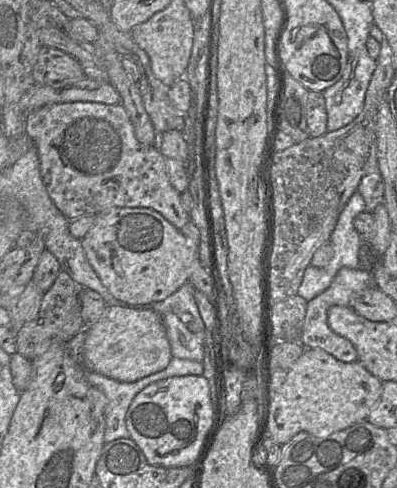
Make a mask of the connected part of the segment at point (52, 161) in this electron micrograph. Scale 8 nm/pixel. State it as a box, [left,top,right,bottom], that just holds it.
[25,103,190,230]

